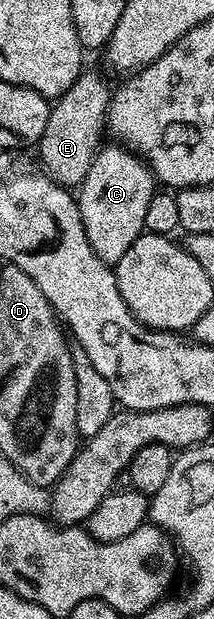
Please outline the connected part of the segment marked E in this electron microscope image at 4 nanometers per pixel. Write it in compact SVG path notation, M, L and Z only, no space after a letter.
M85 69L63 96L51 103L46 132L42 132L38 143L38 162L50 181L65 188L76 188L86 172L90 172L90 164L102 145L100 136L106 132L109 97L110 86L104 83L103 76L96 70Z

